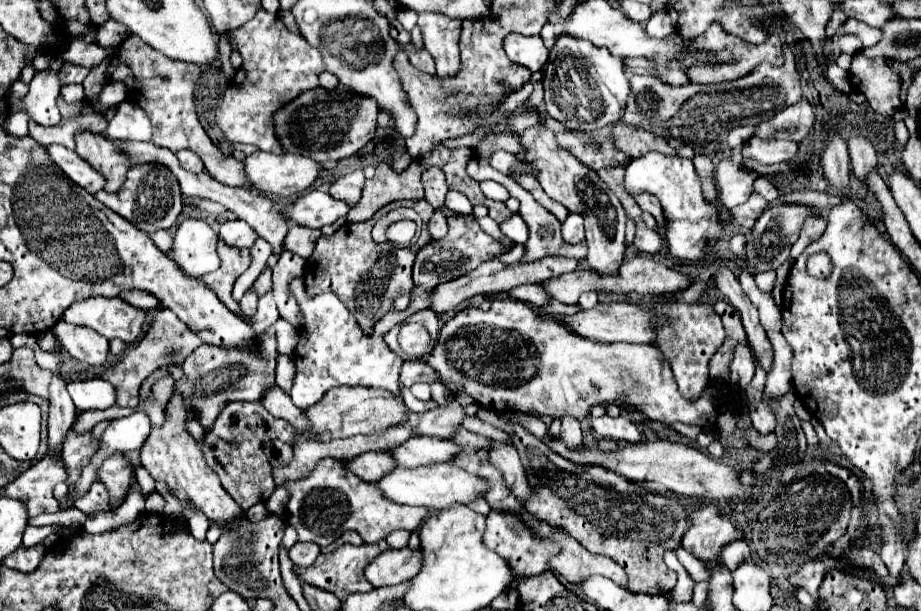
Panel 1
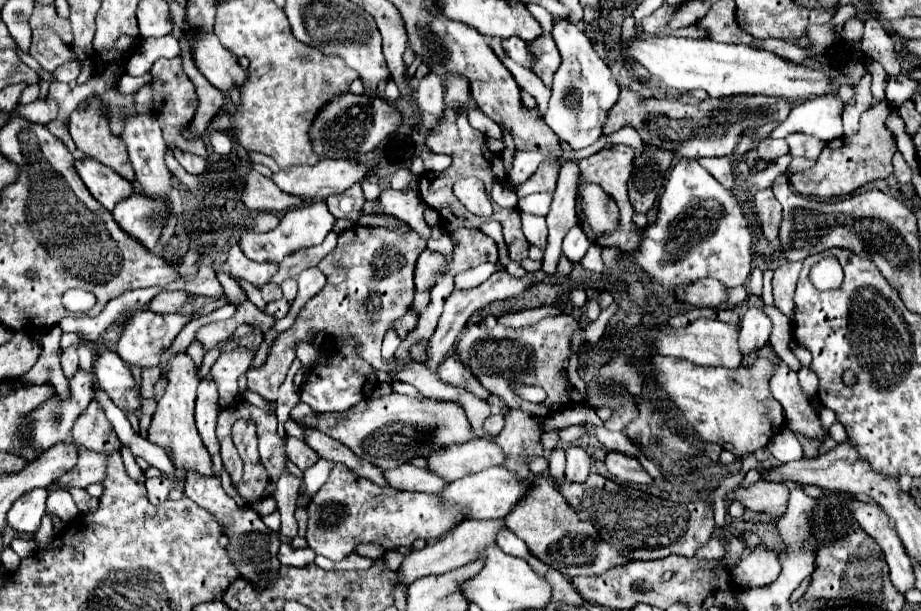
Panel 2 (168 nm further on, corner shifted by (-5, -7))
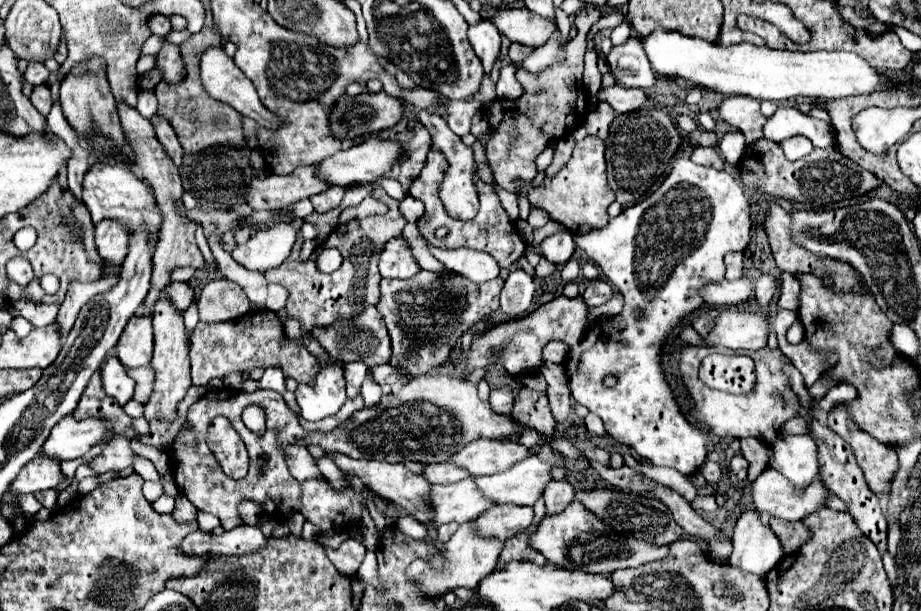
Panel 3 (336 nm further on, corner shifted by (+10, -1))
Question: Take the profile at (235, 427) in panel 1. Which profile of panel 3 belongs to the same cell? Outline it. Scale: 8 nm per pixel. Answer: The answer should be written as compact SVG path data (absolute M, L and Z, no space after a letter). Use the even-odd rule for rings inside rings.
M217 416L209 424L205 440L227 476L235 480L247 476L247 468L249 468L247 448L243 440L237 436L231 422L225 420L225 416Z

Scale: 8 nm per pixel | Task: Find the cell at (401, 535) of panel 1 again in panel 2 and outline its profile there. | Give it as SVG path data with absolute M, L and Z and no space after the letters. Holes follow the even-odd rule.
M388 550L384 558L386 558L386 568L395 572L399 568L400 562L404 560L404 554L400 550Z

